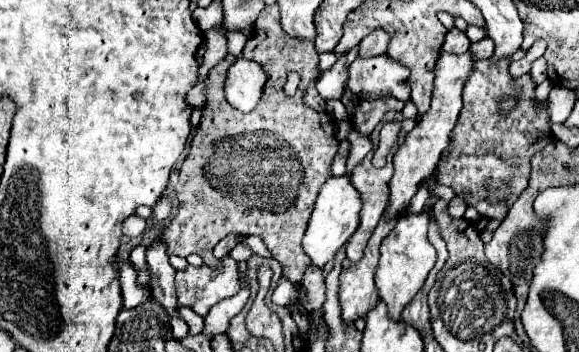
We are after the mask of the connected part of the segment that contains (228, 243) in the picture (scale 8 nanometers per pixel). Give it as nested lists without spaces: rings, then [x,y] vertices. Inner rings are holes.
[[[226,236],[224,240],[220,240],[220,242],[214,246],[214,256],[216,256],[216,258],[224,258],[240,240],[242,240],[242,236]]]

